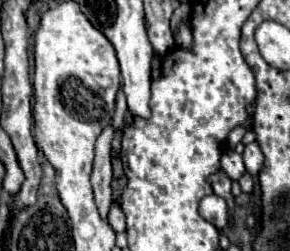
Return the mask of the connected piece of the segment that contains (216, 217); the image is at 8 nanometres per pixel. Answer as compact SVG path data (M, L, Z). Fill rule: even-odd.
M210 194L210 196L202 198L200 214L220 230L228 224L228 204L226 204L224 198L220 198L216 194Z

